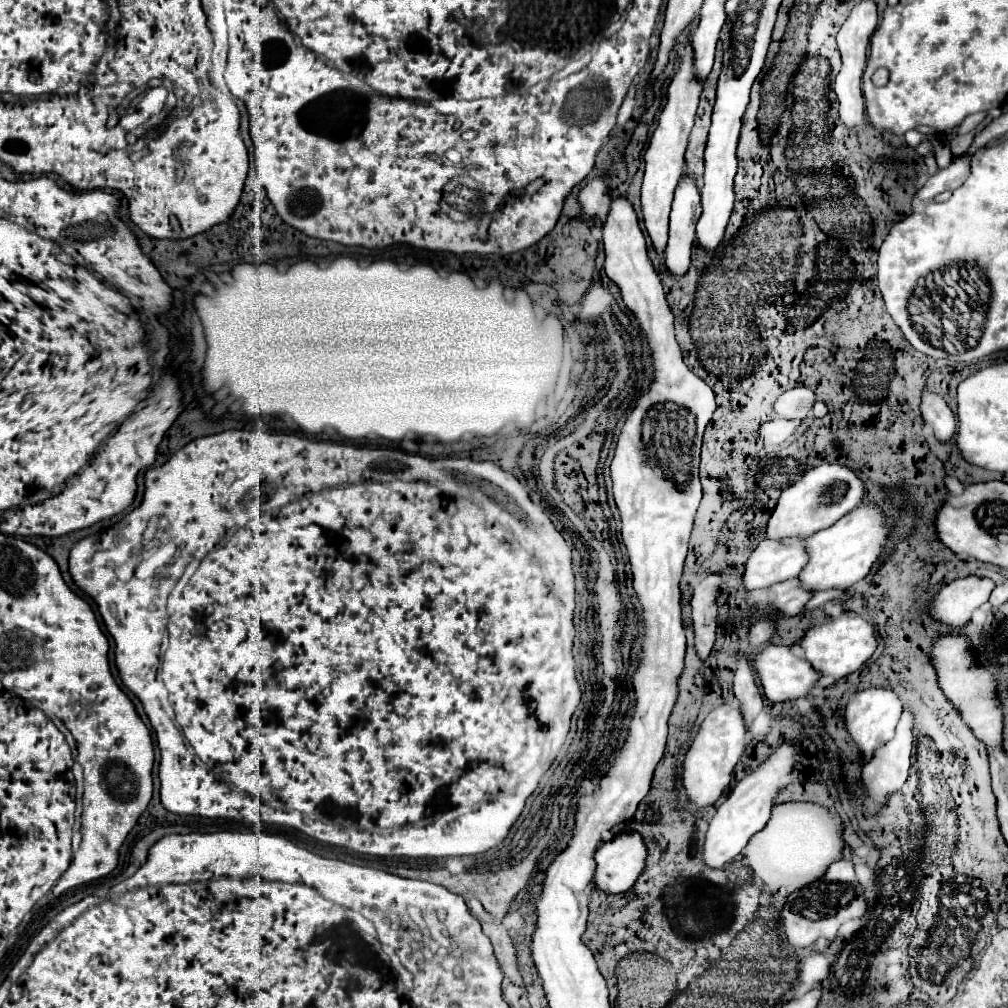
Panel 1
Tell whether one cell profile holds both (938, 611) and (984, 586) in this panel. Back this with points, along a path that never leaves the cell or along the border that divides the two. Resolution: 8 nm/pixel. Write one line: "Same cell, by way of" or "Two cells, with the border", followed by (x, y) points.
Same cell, by way of (961, 600)

